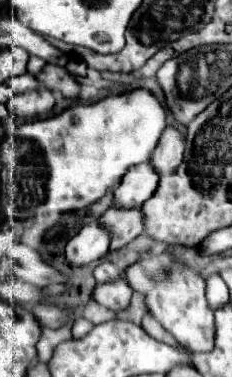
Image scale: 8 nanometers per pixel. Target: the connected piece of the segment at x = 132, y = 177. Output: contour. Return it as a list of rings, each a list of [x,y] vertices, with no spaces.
[[[143,162],[139,166],[133,166],[121,180],[121,186],[115,190],[115,198],[119,206],[123,208],[135,208],[143,206],[145,200],[149,200],[159,184],[159,174],[153,170],[149,162]]]

